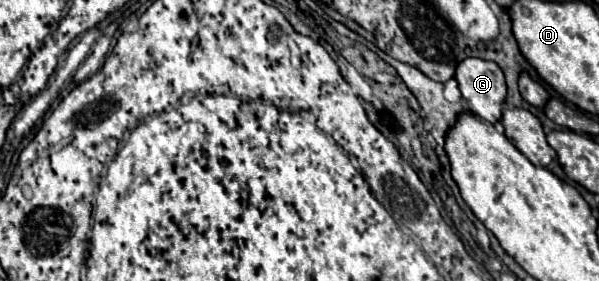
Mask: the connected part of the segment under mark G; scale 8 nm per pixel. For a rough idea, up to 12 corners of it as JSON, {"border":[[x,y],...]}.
{"border":[[496,62],[458,64],[462,98],[492,124],[502,118],[506,82]]}

